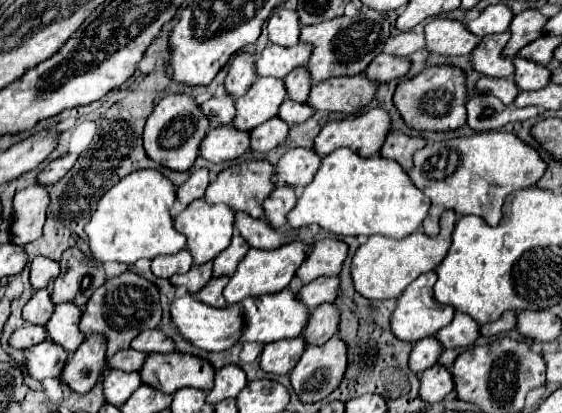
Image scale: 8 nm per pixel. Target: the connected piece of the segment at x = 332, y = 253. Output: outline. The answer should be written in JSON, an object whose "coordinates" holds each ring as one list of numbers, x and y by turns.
{"coordinates":[[339,239,317,241,307,259,297,269,301,283,311,283,317,277,335,277,347,257,347,245]]}

